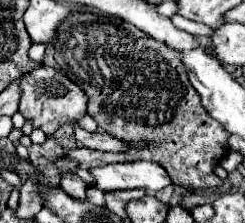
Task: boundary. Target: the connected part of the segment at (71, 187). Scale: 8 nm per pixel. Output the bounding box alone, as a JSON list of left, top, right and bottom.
[61,171,85,199]

